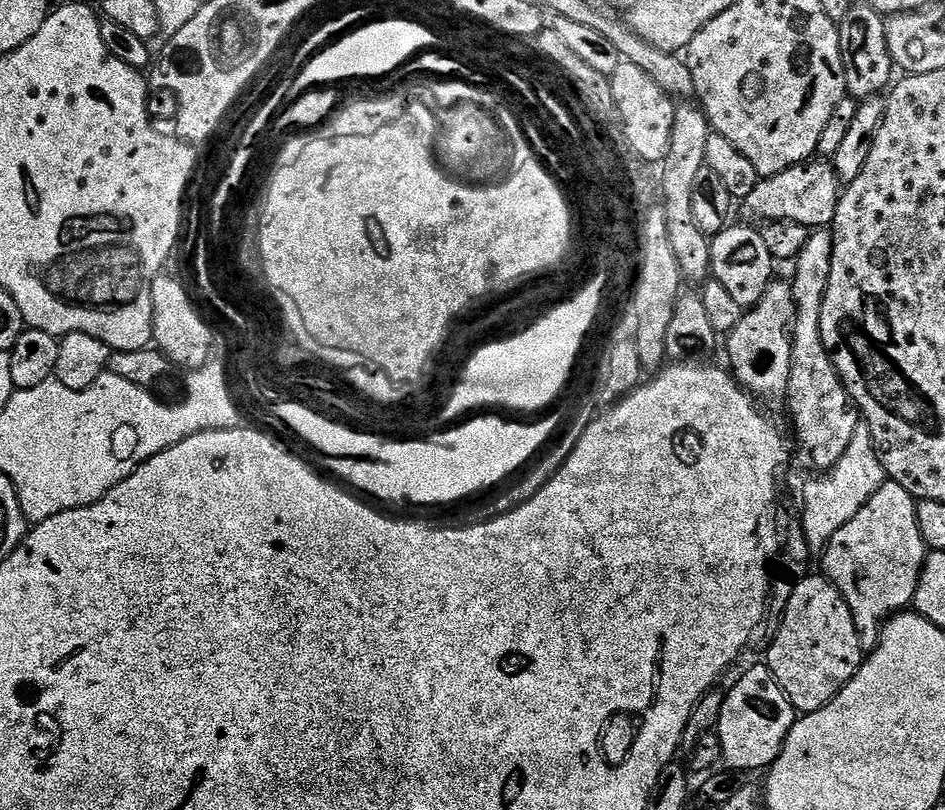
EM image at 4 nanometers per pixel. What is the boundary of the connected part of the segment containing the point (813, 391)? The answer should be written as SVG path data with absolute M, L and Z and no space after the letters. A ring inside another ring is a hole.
M809 231L806 246L802 246L802 254L798 254L794 261L796 273L790 276L796 321L792 323L792 365L786 412L792 415L792 428L805 458L816 470L827 470L836 465L838 458L846 454L846 446L850 446L850 438L854 438L854 430L862 422L848 391L840 382L826 346L820 341L820 311L830 278L830 261L831 231Z

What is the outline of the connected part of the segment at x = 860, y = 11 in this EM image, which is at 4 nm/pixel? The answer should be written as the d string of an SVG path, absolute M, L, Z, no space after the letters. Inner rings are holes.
M856 2L850 10L846 10L846 18L838 21L838 27L842 50L842 70L846 70L848 95L857 102L879 97L894 80L892 55L886 42L885 17L872 9L868 3Z

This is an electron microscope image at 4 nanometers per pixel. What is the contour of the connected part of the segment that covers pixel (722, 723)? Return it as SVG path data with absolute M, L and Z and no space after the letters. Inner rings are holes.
M760 662L753 668L748 668L732 684L732 689L724 692L724 701L722 702L722 714L720 721L716 723L716 735L720 738L722 746L722 764L725 769L731 770L737 774L744 772L756 772L771 768L772 764L778 758L782 746L788 737L788 731L794 726L798 719L796 708L786 698L782 686L774 678L772 671L768 669L767 663Z

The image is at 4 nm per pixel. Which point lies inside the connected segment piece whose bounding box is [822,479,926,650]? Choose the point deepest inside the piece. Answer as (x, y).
(875, 561)

